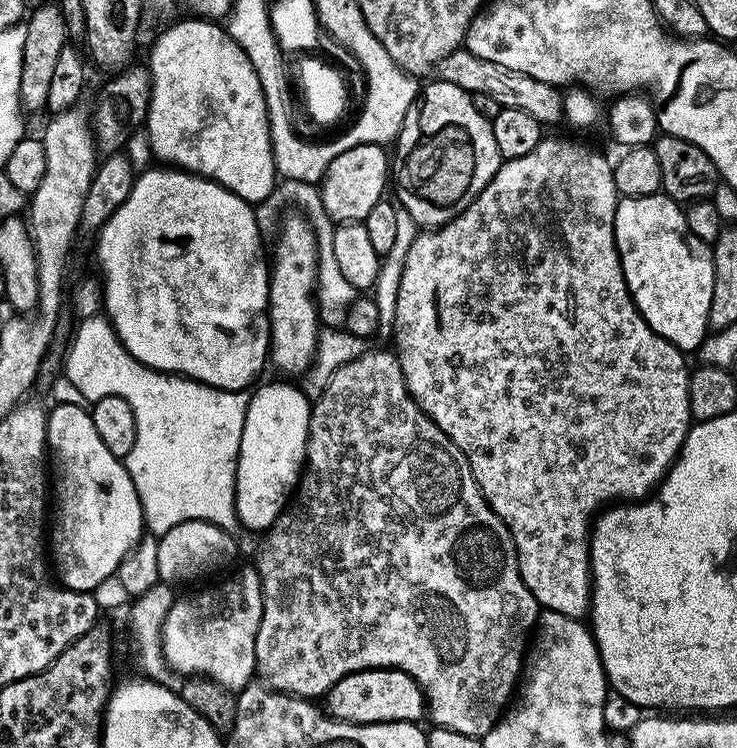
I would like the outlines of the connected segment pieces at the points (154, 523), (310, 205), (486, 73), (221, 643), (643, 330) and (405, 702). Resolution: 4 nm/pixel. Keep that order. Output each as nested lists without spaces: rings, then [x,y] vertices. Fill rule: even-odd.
[[[103,315],[86,317],[76,325],[68,357],[65,355],[62,360],[63,375],[68,375],[73,390],[85,396],[80,397],[85,401],[95,402],[117,396],[130,402],[130,410],[134,410],[136,437],[134,450],[130,450],[123,461],[134,488],[138,490],[147,531],[159,538],[166,534],[166,530],[174,530],[174,526],[191,520],[210,522],[229,530],[239,529],[241,523],[236,517],[236,463],[242,442],[242,426],[246,422],[249,393],[244,390],[222,390],[197,380],[189,380],[187,376],[159,372],[138,362],[138,358],[126,350],[112,324]]]
[[[281,179],[273,188],[272,195],[256,208],[256,220],[260,223],[261,229],[268,230],[268,227],[271,229],[277,219],[276,211],[284,207],[284,209],[287,209],[289,206],[300,209],[301,213],[311,222],[311,226],[315,231],[316,249],[319,251],[316,290],[314,293],[317,302],[317,321],[327,329],[341,327],[347,323],[348,310],[352,302],[358,298],[358,290],[350,286],[350,282],[346,281],[346,278],[342,275],[342,270],[336,265],[334,255],[335,223],[326,214],[325,207],[322,206],[319,187],[298,179]],[[287,204],[292,205],[287,206]],[[272,219],[274,219],[273,224]]]
[[[461,46],[457,52],[451,52],[440,63],[438,76],[439,79],[446,82],[454,82],[454,86],[462,86],[462,90],[467,92],[490,94],[490,98],[494,98],[494,102],[498,102],[501,108],[526,110],[526,114],[531,114],[533,118],[538,118],[538,122],[542,126],[561,123],[564,114],[564,96],[557,85],[538,82],[538,78],[530,78],[526,74],[518,74],[518,70],[506,70],[506,66],[498,66],[494,62],[486,62],[486,58],[478,58],[474,53],[468,51],[467,47]]]
[[[255,567],[240,568],[232,580],[224,580],[217,588],[204,588],[189,596],[176,598],[166,614],[161,628],[161,648],[165,662],[185,678],[203,676],[218,682],[223,688],[239,690],[253,683],[256,676],[256,655],[254,642],[258,638],[258,626],[262,622],[264,591],[260,585],[260,573]]]
[[[541,138],[530,154],[503,161],[494,178],[462,214],[440,228],[417,231],[410,252],[406,254],[398,302],[390,325],[392,340],[396,343],[394,355],[402,366],[404,381],[414,402],[464,451],[481,494],[488,499],[500,521],[512,531],[522,582],[526,582],[541,609],[577,618],[587,617],[592,606],[592,573],[588,558],[590,521],[613,502],[639,502],[653,495],[676,460],[693,423],[688,385],[690,364],[684,361],[687,360],[685,353],[650,330],[624,281],[614,234],[618,193],[612,166],[611,159],[607,160],[602,153],[584,144],[548,138]]]
[[[368,668],[364,672],[350,674],[327,692],[327,700],[327,715],[333,720],[345,720],[348,724],[388,724],[391,720],[420,722],[426,716],[423,690],[418,686],[418,682],[414,682],[414,678],[410,678],[410,674],[399,672],[397,668]]]

